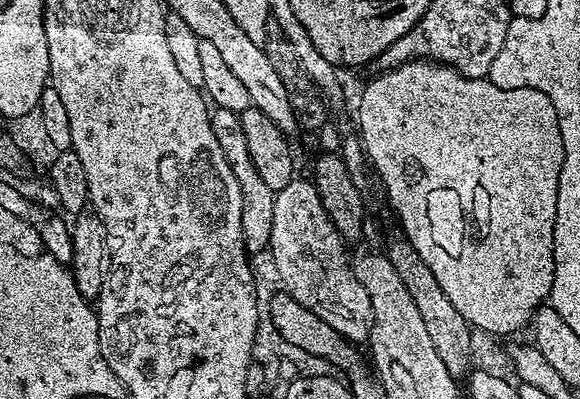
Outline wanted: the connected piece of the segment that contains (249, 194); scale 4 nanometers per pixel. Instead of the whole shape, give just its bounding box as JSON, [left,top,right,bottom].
[211,108,275,256]

